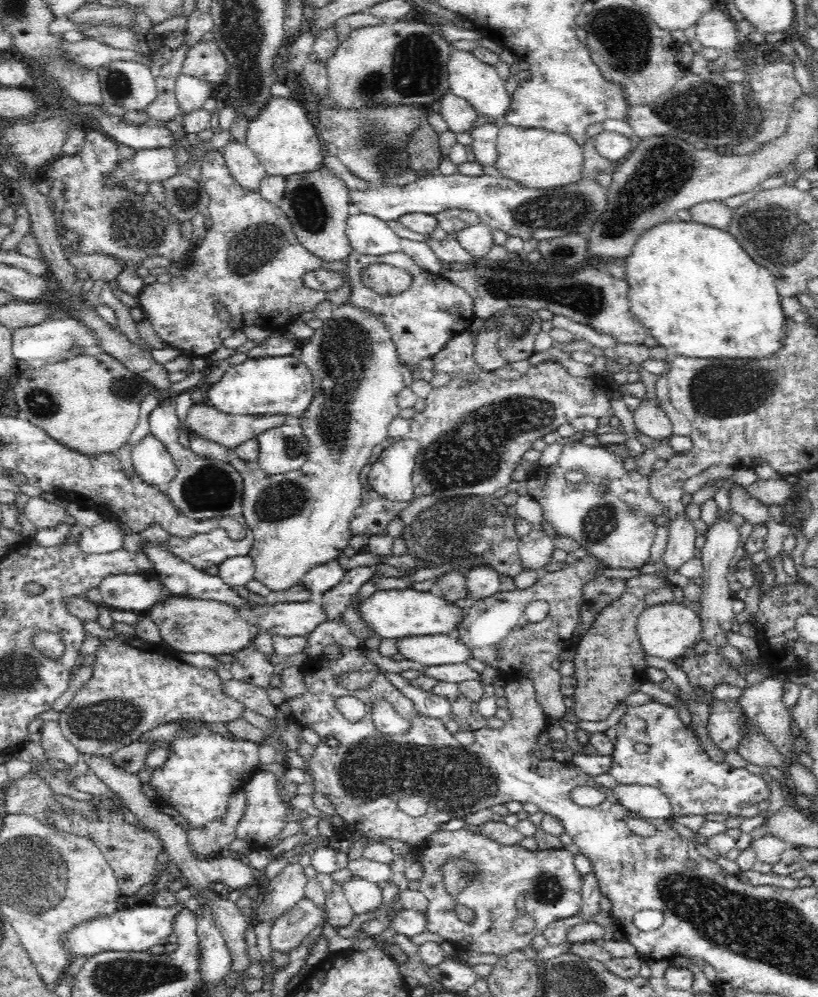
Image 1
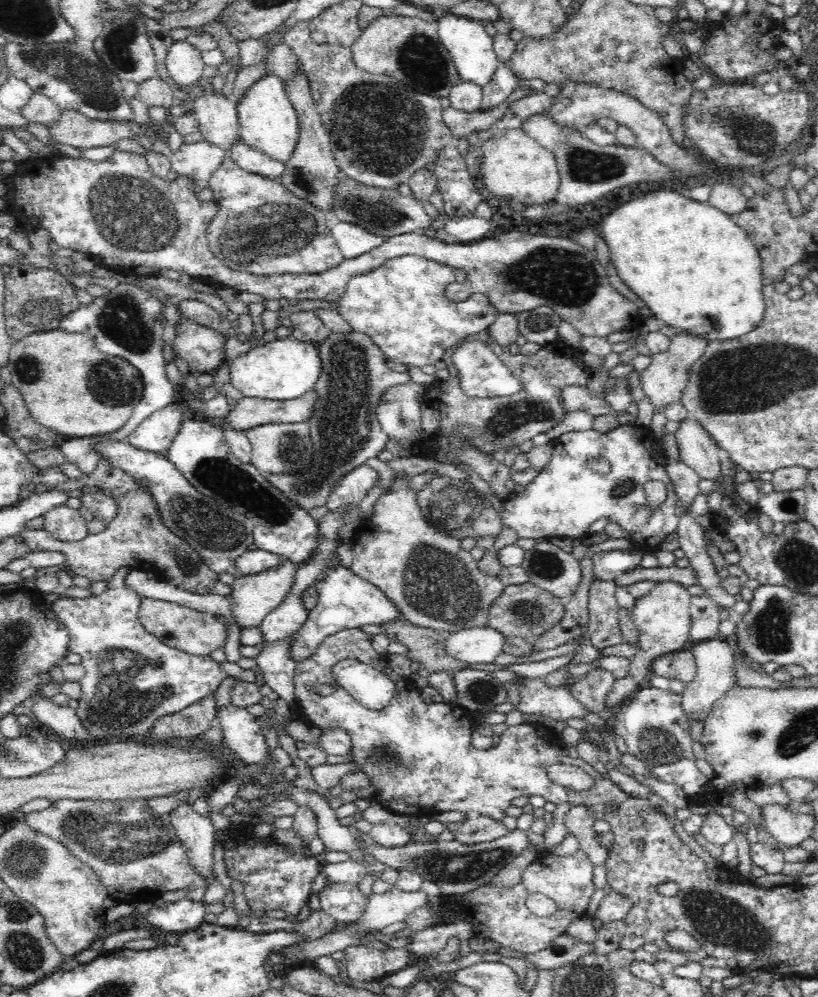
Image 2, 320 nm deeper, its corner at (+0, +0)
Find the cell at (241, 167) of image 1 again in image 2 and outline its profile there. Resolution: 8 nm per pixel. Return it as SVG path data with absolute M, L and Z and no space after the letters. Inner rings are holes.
M214 91L209 93L195 92L193 115L198 119L199 130L204 141L229 152L235 140L240 139L237 105L234 100L230 99L230 97L225 97L222 93L218 94L214 93Z

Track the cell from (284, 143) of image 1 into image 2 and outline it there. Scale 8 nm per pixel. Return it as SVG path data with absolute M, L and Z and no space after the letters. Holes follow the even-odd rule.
M270 73L262 77L246 94L240 98L237 105L239 120L239 136L250 146L275 161L288 162L294 149L297 148L299 122L297 111L293 106L284 83L280 77Z

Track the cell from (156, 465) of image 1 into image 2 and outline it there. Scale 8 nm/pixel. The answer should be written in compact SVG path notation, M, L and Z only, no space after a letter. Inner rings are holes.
M170 403L162 410L154 411L126 440L132 446L148 453L168 452L180 424L182 424L182 409L176 403Z

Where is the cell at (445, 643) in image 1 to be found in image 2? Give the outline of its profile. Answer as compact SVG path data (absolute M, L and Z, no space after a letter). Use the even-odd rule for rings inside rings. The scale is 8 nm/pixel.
M488 626L467 627L447 634L444 645L450 656L469 665L490 664L503 652L503 636Z

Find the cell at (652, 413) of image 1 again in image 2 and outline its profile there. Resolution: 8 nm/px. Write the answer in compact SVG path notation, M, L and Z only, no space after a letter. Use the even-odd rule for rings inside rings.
M676 334L666 352L652 355L651 363L639 374L639 377L644 394L650 399L654 410L664 411L670 403L681 401L691 366L704 354L708 343L698 337L679 337Z

